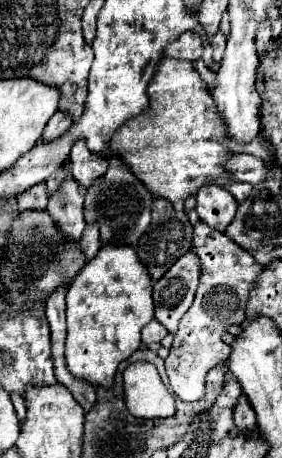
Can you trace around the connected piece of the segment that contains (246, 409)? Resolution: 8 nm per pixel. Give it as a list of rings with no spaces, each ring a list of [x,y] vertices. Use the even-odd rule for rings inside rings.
[[[240,394],[236,406],[234,406],[234,422],[242,432],[250,432],[256,426],[256,416],[254,410],[246,398],[246,394]]]

